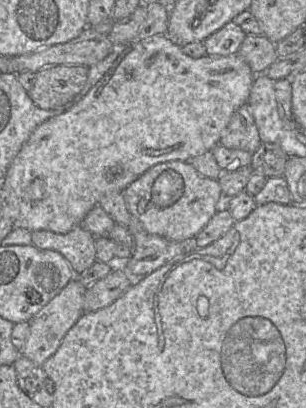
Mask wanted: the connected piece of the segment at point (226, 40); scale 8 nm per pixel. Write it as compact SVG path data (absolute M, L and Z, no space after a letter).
M231 21L204 40L203 44L207 55L224 57L237 54L246 37L241 27Z

